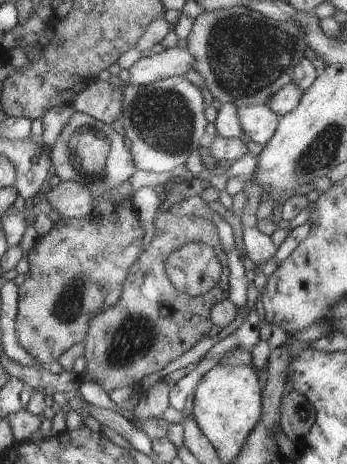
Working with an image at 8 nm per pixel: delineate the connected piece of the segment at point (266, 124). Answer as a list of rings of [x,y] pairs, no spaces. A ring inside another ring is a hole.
[[[250,105],[236,108],[236,118],[245,139],[266,144],[275,133],[278,117],[267,105]]]

